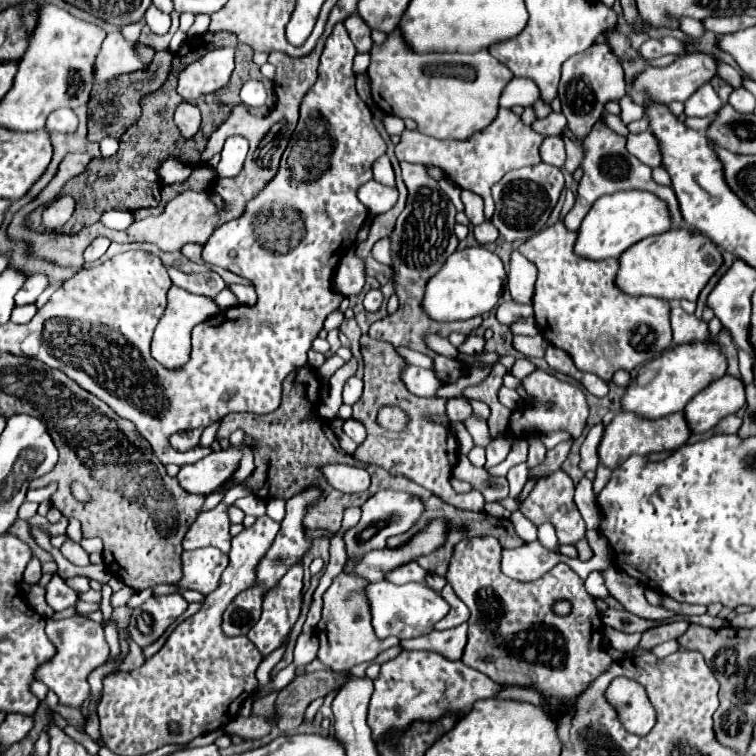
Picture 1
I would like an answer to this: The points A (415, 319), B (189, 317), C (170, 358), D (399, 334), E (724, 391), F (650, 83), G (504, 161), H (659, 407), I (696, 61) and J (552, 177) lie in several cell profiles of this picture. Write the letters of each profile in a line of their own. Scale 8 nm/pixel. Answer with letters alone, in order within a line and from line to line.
A D
B C
E
F I
G
H
J

